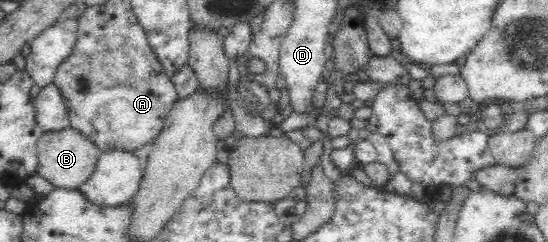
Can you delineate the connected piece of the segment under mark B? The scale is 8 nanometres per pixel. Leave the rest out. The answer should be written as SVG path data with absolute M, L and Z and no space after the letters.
M73 128L45 132L37 142L38 165L36 173L51 182L53 187L67 190L78 189L91 177L102 153L97 145Z

